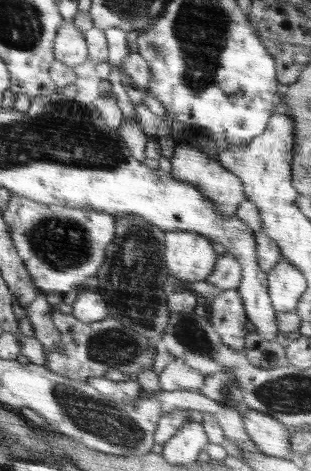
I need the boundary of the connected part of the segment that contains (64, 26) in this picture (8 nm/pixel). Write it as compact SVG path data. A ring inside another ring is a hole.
M62 20L59 30L57 30L57 36L55 36L54 58L74 68L88 59L85 36L77 28L73 20Z

